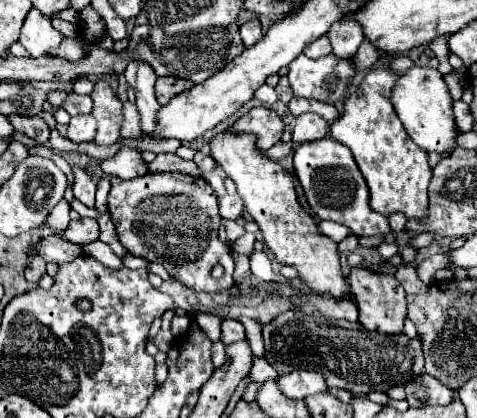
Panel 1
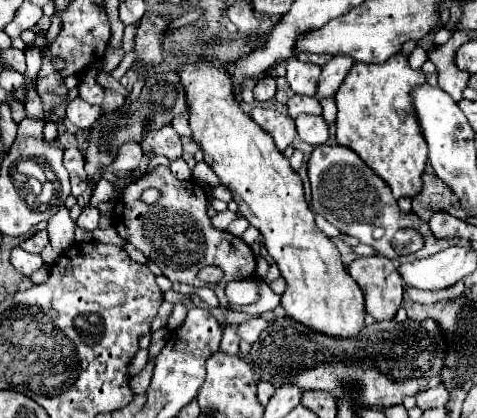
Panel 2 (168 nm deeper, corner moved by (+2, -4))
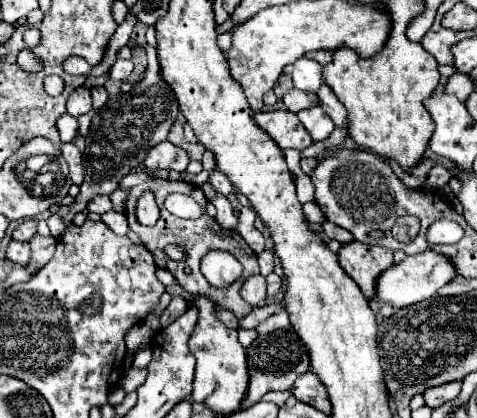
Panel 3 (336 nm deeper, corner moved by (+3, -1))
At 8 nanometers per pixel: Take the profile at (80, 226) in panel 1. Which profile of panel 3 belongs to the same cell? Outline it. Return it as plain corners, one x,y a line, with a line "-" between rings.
95,197
87,205
87,211
89,213
97,213
97,215
103,215
103,213
107,213
111,209
113,209
113,205
111,205
111,199
109,197

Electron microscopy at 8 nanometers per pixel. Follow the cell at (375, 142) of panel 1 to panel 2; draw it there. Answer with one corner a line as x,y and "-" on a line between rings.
394,54
384,64
358,64
350,68
336,92
336,140
354,150
378,176
382,176
396,198
414,198
422,190
422,172
426,166
426,140
414,118
410,92
426,82
422,70
412,70
408,56

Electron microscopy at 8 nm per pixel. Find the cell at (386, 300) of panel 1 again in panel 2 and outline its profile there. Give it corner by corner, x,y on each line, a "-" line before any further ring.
386,256
356,258
348,264
348,274
362,288
366,300
366,312
380,320
392,320
402,304
402,278
394,262

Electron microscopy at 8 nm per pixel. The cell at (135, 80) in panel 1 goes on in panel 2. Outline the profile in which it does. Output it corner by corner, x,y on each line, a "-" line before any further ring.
164,126
160,130
148,130
146,138
142,140
142,150
150,160
156,156
166,156
170,162
182,158
180,136
172,126

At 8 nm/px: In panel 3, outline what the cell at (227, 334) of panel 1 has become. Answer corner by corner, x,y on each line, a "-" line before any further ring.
279,309
279,311
273,313
271,317
267,317
255,331
257,331
259,335
263,335
263,333
269,333
269,331
275,331
275,329
289,329
289,327
291,327
291,323
289,323
287,311
285,311
285,309

